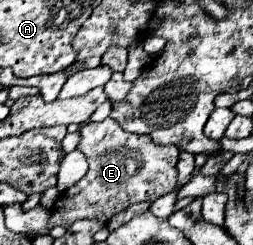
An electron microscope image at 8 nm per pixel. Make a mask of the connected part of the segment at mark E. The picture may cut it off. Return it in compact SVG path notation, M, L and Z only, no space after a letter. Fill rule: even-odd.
M110 117L100 123L84 123L80 127L80 135L82 139L78 149L86 155L86 161L90 165L88 173L68 191L60 193L58 201L52 207L48 229L56 225L70 227L78 219L96 219L108 223L126 207L140 201L156 201L176 187L176 163L180 151L174 145L154 145L150 137L128 133Z

